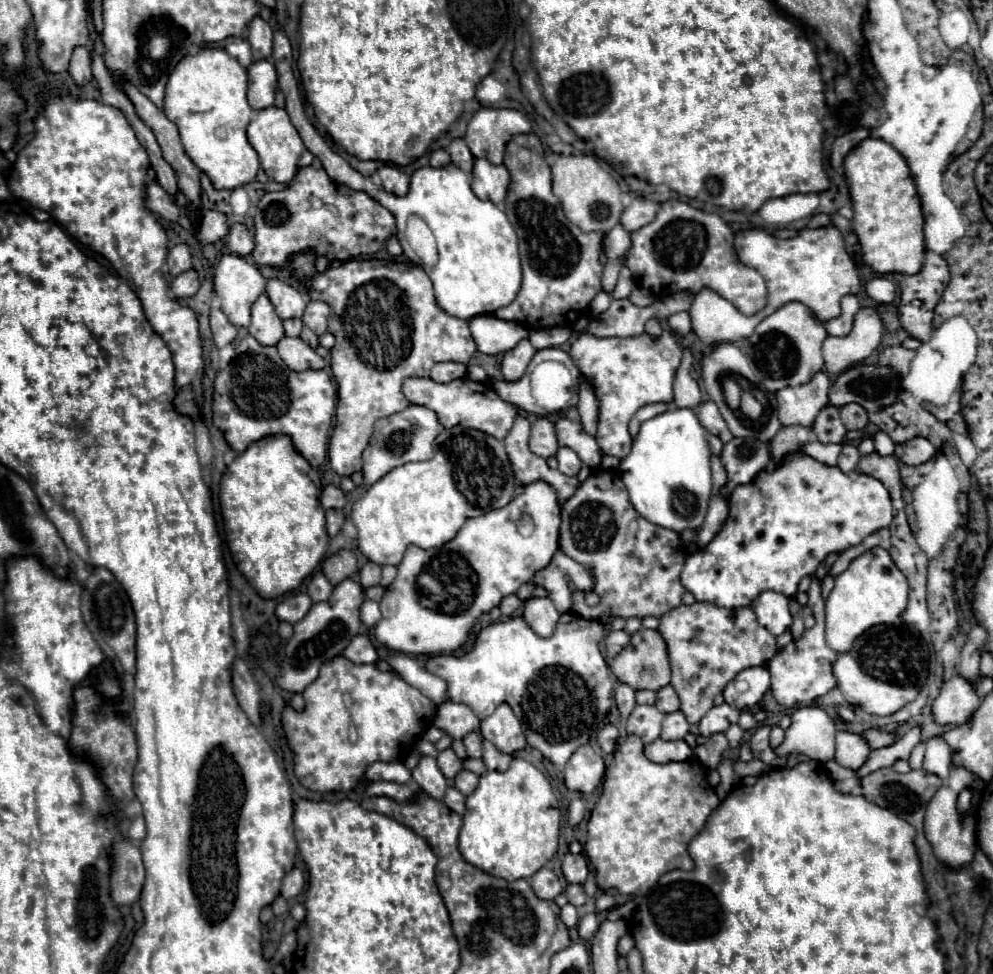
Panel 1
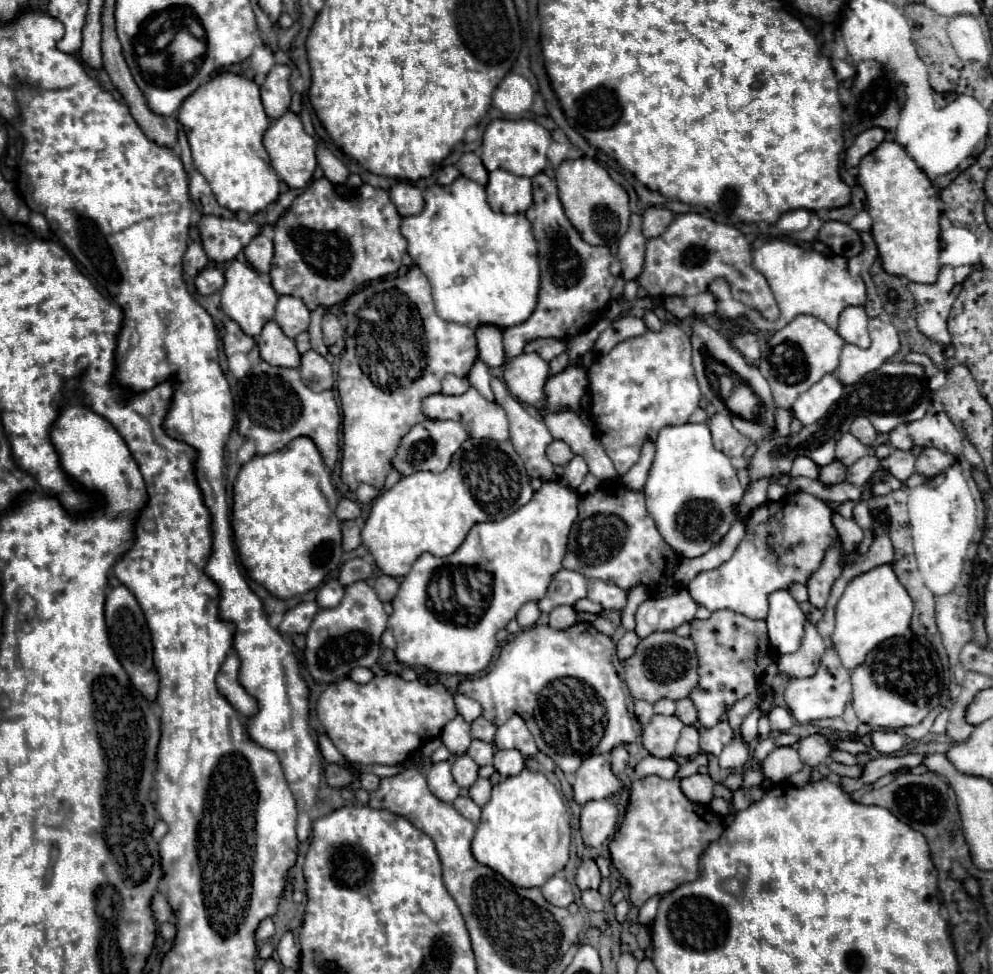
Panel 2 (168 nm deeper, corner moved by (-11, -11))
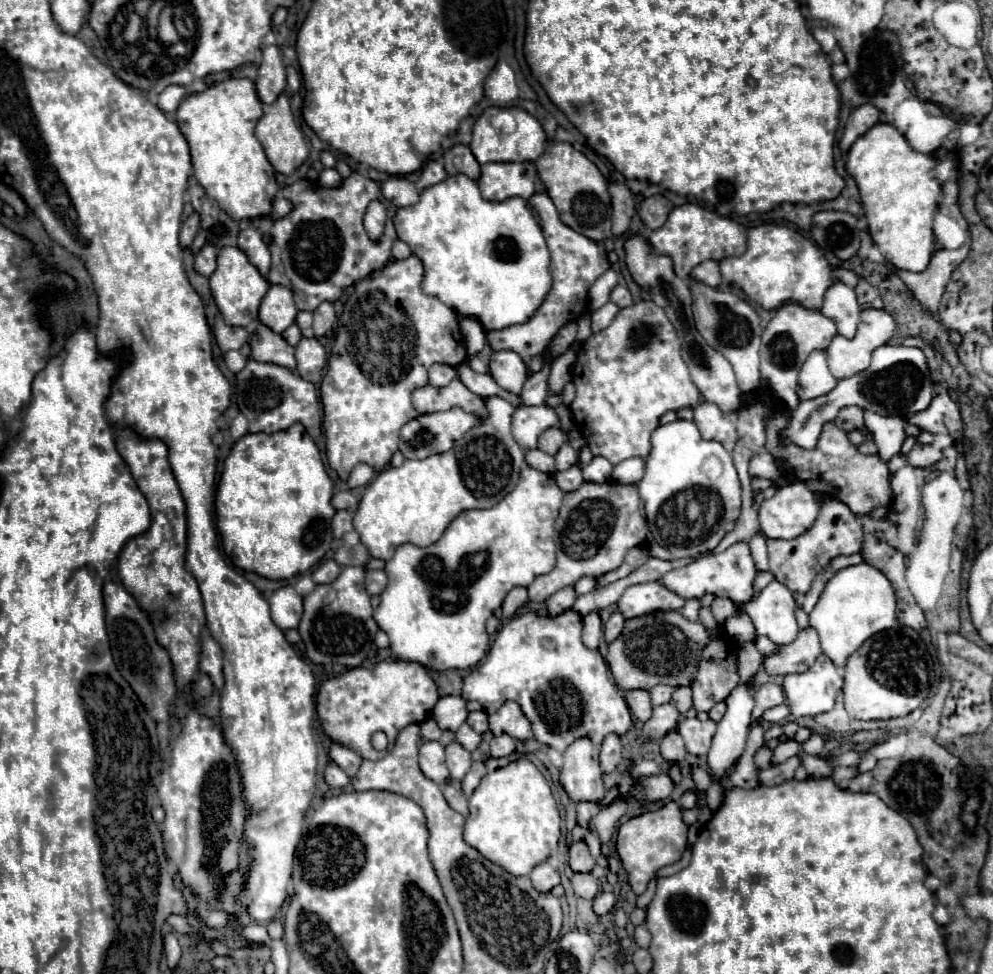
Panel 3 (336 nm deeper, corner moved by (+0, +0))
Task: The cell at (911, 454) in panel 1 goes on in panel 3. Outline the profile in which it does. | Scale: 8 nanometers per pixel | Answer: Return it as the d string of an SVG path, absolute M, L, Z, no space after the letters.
M915 444L907 454L907 462L917 468L929 468L941 460L941 450L933 444Z

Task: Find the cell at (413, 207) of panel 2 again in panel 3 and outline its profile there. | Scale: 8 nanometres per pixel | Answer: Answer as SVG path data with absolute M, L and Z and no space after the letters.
M391 176L389 180L385 180L381 184L381 188L383 188L383 196L399 208L419 202L419 192L417 192L415 184L411 184L409 180L405 180L401 176Z

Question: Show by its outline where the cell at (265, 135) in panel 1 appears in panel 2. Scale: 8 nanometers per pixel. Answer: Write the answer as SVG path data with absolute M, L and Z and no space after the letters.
M286 111L286 115L282 115L280 119L272 121L268 131L264 133L264 147L266 147L268 155L270 155L274 171L278 173L278 177L290 189L304 189L310 183L312 173L316 169L316 143L304 131L302 121L300 121L300 117L296 113Z

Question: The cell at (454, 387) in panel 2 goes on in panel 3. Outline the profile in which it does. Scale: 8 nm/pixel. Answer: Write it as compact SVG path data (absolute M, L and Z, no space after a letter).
M433 364L429 368L429 384L435 386L435 388L447 386L455 376L457 376L455 374L455 368L451 368L447 364Z

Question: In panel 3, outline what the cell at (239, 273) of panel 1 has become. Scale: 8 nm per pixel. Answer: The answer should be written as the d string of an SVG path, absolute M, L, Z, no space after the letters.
M225 246L217 254L217 270L209 278L211 284L211 294L217 302L219 312L225 318L225 324L229 326L249 326L253 320L257 320L257 310L259 304L269 288L267 280L259 274L259 270L249 262L243 250Z

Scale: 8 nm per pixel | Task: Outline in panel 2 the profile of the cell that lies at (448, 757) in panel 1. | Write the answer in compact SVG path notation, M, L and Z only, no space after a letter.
M460 755L452 765L452 777L460 787L468 789L478 779L478 765L468 755Z

